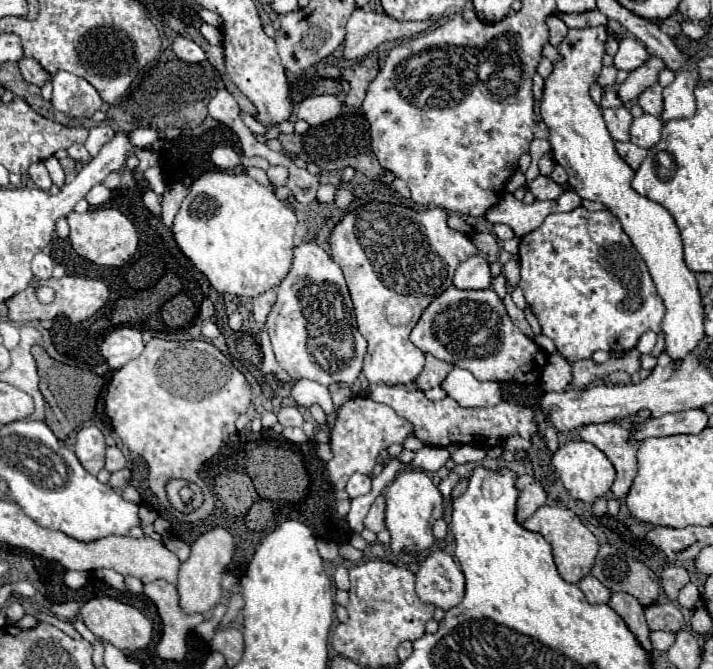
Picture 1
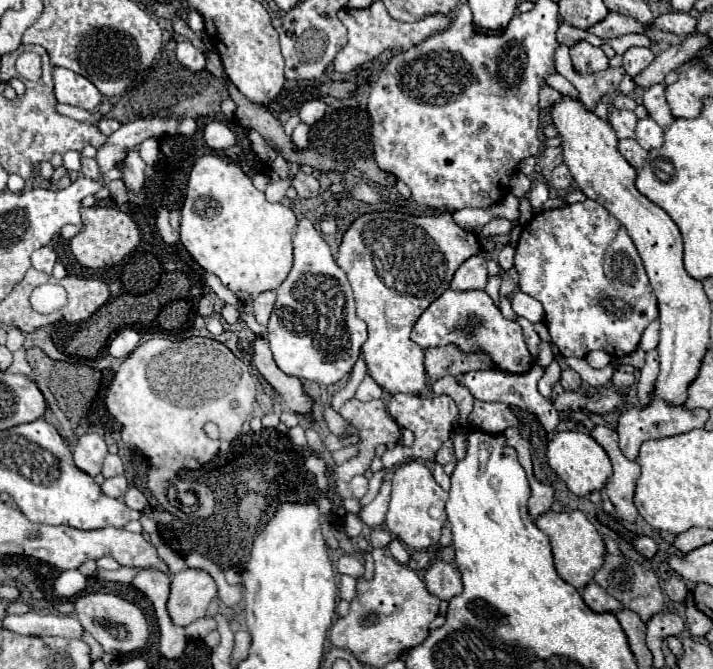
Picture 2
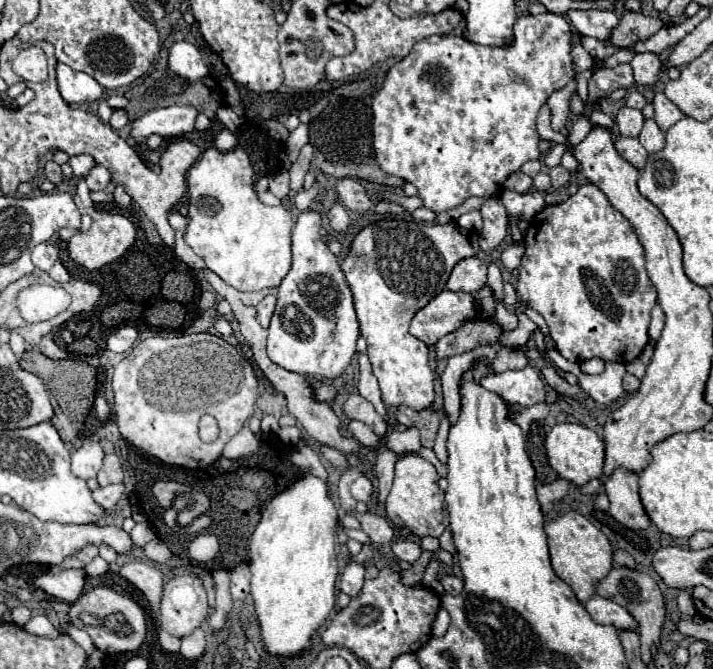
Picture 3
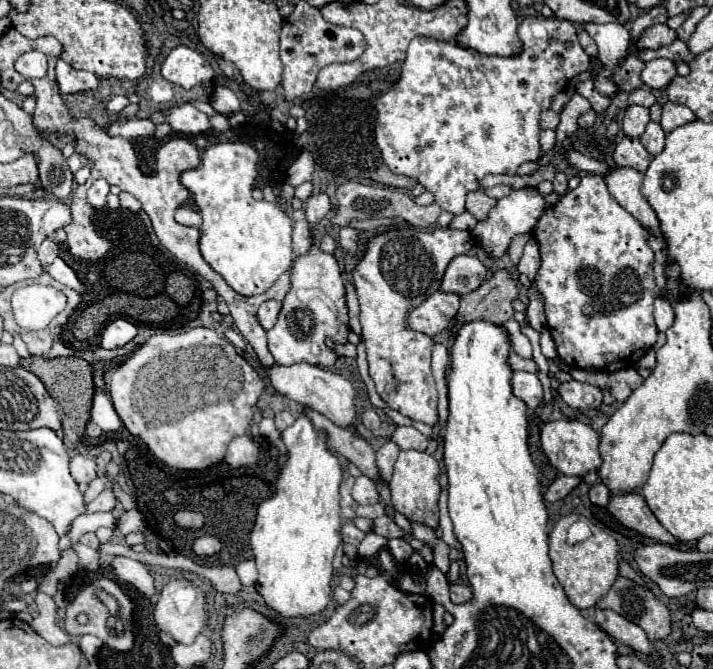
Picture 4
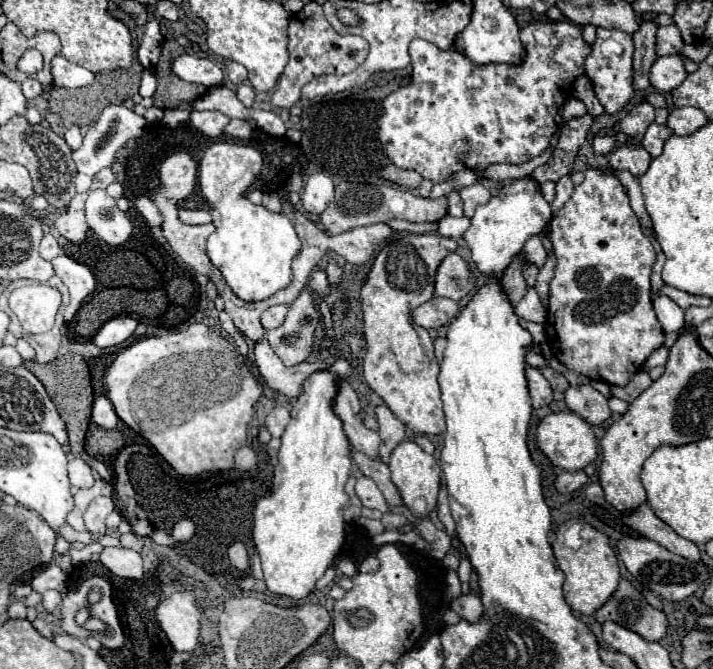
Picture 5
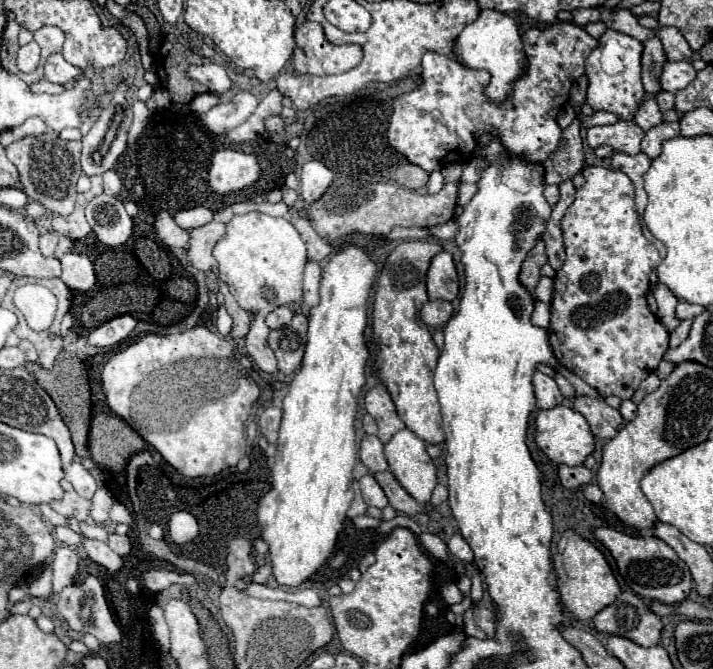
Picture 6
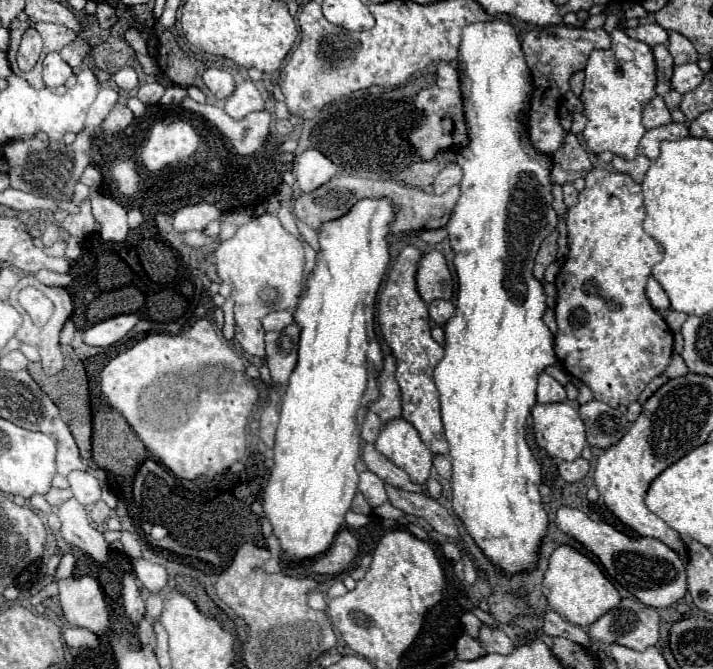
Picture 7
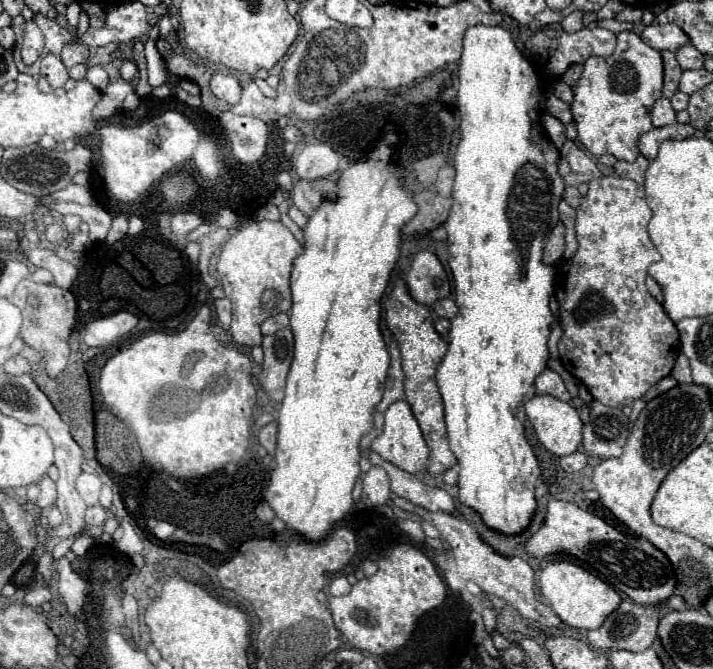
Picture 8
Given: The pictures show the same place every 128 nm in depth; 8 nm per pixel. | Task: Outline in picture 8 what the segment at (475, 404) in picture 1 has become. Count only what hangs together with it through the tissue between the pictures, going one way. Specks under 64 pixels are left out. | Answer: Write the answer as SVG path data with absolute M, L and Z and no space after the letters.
M548 368L536 378L536 394L548 394L548 396L554 396L564 402L570 400L570 394L568 394L562 378Z

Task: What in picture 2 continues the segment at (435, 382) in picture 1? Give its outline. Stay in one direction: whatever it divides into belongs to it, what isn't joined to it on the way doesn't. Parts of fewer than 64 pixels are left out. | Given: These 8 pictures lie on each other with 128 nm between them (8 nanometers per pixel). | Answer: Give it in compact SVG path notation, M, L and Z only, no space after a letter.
M454 346L446 348L428 348L426 350L426 360L424 360L426 374L430 376L432 382L446 374L462 374L470 370L488 370L490 368L490 358L484 354L462 354Z

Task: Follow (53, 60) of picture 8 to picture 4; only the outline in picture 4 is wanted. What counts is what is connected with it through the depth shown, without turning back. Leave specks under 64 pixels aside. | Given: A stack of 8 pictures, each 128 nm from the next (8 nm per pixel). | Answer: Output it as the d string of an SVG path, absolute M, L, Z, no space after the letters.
M58 60L56 64L56 80L62 94L78 94L98 88L98 78L92 72L76 70L64 60Z

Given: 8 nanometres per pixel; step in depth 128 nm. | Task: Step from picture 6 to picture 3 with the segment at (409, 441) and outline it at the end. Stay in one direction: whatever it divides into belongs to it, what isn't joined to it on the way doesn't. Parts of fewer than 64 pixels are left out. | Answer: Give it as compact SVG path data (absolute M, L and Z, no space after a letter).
M418 454L400 458L396 462L396 476L390 496L384 504L388 520L396 528L408 528L410 534L416 538L424 538L424 536L440 538L440 534L448 528L448 506L444 500L444 492L438 486L438 480L440 476L436 468Z

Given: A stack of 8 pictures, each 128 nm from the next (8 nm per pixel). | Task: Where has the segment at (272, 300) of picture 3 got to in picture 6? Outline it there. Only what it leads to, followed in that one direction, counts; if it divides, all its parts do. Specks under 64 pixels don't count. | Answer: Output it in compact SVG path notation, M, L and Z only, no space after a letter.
M278 306L276 310L272 310L268 316L266 316L266 324L268 328L276 330L276 328L282 328L286 326L294 316L294 310L290 306Z

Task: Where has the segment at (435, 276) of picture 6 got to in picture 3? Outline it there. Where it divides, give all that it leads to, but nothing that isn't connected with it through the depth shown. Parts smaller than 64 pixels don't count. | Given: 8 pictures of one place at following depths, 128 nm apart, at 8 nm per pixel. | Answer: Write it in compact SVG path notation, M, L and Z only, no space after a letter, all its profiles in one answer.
M472 256L460 260L448 280L448 290L462 290L462 292L478 292L486 286L486 262Z

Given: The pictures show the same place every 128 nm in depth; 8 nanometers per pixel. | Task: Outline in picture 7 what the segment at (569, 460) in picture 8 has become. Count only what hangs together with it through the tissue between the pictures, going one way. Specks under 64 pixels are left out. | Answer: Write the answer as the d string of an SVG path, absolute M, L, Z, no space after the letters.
M576 458L574 462L560 462L558 464L558 472L562 476L562 480L566 480L568 484L572 482L580 482L586 478L588 474L588 462L584 458Z

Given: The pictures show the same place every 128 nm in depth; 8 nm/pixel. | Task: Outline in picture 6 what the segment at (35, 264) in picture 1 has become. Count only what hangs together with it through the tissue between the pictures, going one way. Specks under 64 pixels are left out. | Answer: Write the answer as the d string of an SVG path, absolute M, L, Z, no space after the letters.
M46 232L40 236L40 252L44 256L54 256L54 250L56 250L56 244L58 244L58 232Z

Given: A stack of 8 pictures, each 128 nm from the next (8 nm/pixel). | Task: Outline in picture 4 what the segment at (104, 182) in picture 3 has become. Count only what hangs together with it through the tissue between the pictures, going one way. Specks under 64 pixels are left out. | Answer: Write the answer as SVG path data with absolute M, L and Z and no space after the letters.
M104 178L96 180L90 188L88 188L88 202L96 208L102 210L106 206L106 196L108 196L108 182Z

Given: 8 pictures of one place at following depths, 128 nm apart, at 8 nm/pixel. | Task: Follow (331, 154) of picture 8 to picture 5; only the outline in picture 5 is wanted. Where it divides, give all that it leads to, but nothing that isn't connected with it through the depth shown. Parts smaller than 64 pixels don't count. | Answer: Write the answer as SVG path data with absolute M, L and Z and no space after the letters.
M314 174L308 178L302 194L302 208L306 212L312 212L320 216L326 206L334 200L334 184L328 176L324 174Z

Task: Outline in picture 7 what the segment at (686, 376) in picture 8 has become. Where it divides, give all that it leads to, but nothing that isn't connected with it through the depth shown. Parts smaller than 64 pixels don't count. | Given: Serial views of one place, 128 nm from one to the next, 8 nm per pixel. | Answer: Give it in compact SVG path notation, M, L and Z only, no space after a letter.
M672 354L672 360L670 360L668 368L664 370L664 376L668 376L668 378L678 378L678 376L684 376L686 372L688 372L688 368L686 368L682 356L680 356L680 354Z

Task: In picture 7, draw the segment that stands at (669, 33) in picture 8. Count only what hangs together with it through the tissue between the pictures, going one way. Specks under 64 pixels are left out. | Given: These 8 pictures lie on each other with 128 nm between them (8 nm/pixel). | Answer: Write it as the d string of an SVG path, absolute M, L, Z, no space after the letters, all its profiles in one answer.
M644 24L644 26L638 26L638 28L624 28L624 32L630 36L630 38L636 38L648 46L656 46L656 44L666 44L668 36L666 36L666 30L660 28L658 24Z

